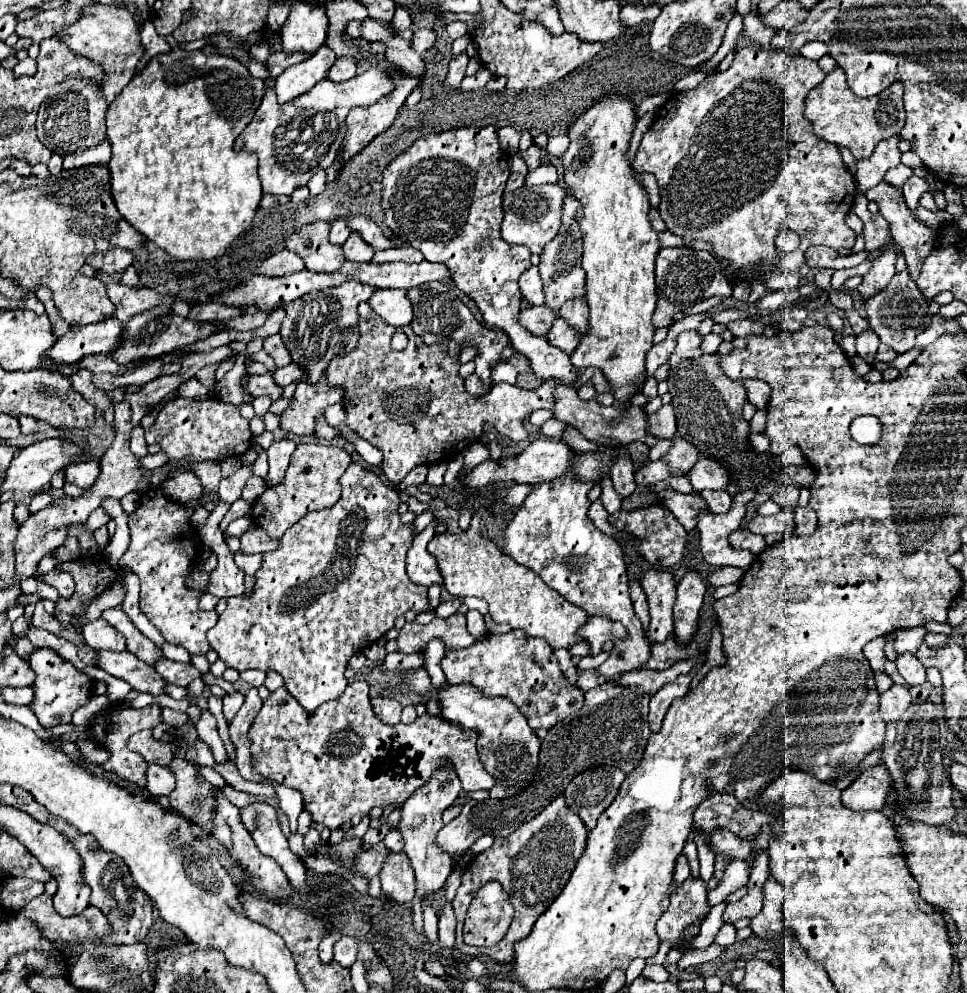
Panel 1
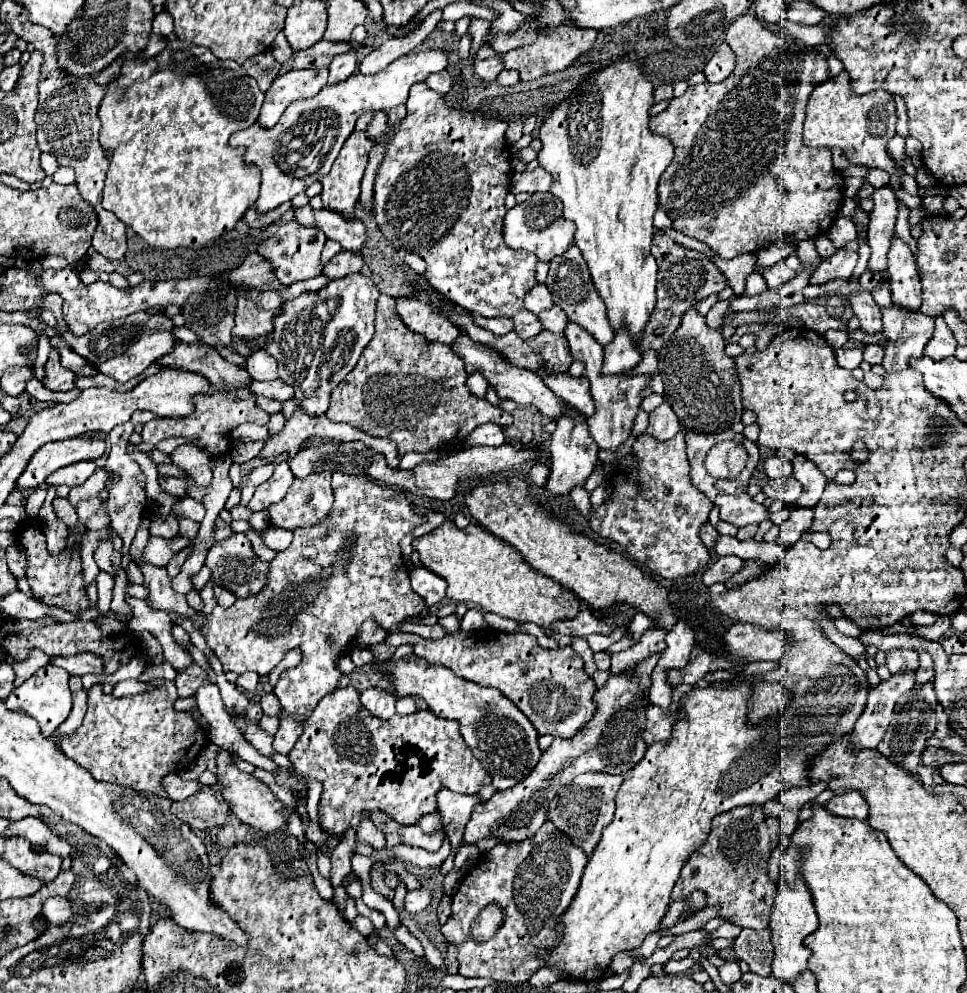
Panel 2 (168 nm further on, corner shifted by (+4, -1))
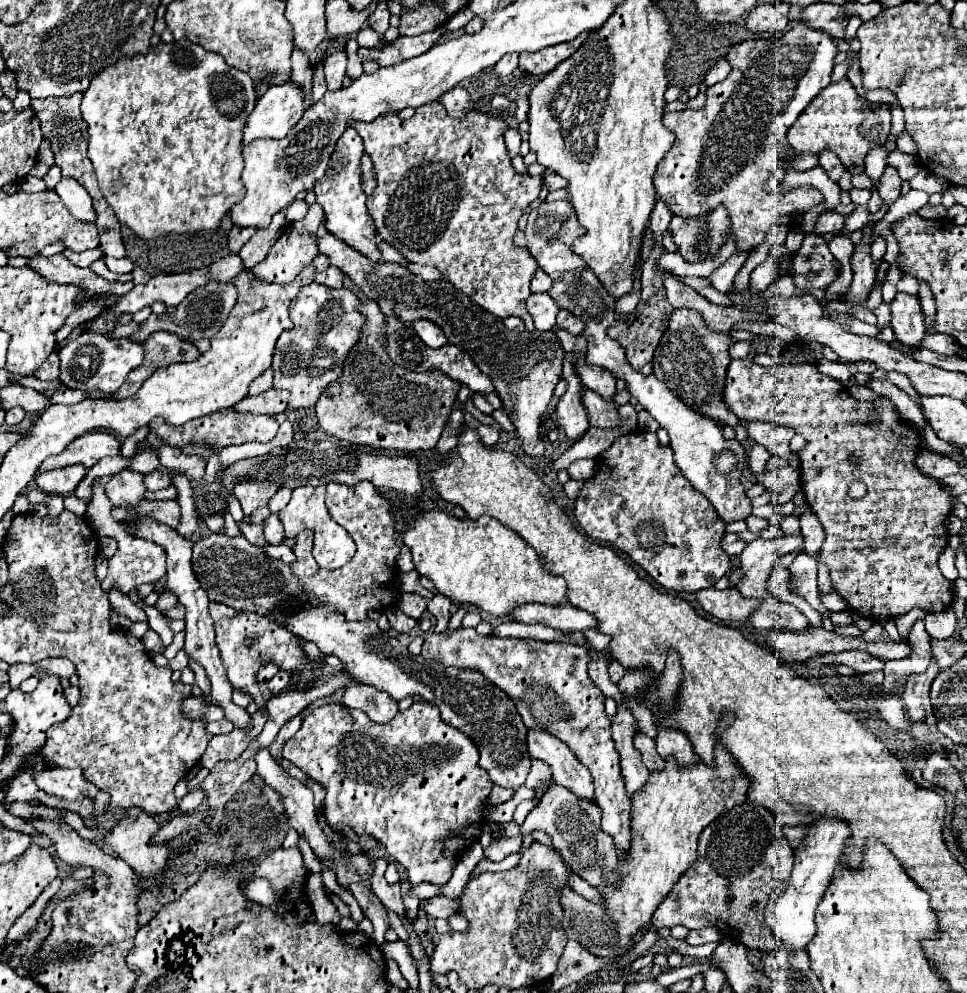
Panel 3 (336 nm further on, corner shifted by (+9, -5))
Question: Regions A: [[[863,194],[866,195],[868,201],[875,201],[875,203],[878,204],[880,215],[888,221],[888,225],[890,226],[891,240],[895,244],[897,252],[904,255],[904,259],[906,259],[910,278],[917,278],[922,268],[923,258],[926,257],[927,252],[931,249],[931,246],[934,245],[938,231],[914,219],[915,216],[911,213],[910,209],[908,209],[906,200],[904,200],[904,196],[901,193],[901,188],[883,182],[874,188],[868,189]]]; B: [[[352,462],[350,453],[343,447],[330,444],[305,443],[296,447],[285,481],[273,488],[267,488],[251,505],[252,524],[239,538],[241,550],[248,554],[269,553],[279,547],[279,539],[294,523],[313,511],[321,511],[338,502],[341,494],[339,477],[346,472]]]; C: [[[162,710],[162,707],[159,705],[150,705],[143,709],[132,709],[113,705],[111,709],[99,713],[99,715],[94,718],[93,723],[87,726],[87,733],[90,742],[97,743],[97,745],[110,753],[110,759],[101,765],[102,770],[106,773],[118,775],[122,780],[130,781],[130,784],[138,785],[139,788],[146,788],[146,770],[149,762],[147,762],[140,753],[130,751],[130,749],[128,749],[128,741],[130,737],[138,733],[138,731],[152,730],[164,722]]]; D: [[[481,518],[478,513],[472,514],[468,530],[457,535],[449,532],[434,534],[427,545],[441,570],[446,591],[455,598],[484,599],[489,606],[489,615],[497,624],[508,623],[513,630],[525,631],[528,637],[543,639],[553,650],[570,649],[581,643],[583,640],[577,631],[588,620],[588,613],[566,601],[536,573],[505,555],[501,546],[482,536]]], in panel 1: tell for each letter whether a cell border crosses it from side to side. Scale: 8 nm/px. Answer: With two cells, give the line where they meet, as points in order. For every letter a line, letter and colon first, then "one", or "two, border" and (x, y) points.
A: one
B: two, border (253, 523), (257, 524), (270, 537), (278, 540)
C: one
D: one

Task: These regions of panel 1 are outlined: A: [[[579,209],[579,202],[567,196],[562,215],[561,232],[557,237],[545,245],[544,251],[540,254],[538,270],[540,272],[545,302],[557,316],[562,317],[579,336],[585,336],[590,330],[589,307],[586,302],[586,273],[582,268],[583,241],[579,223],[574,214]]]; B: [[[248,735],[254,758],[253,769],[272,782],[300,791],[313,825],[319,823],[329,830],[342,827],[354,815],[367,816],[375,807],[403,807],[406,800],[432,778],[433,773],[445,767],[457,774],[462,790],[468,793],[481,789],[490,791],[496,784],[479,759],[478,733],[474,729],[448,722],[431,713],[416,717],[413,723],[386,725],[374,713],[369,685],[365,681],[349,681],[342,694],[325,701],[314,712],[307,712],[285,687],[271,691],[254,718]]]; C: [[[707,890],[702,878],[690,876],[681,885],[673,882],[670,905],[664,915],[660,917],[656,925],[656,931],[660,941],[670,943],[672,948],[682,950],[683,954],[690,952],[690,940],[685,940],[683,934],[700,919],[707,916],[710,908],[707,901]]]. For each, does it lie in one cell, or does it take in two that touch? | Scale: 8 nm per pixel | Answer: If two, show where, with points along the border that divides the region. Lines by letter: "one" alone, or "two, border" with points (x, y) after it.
A: two, border (584, 298), (569, 299), (556, 311)
B: one
C: one

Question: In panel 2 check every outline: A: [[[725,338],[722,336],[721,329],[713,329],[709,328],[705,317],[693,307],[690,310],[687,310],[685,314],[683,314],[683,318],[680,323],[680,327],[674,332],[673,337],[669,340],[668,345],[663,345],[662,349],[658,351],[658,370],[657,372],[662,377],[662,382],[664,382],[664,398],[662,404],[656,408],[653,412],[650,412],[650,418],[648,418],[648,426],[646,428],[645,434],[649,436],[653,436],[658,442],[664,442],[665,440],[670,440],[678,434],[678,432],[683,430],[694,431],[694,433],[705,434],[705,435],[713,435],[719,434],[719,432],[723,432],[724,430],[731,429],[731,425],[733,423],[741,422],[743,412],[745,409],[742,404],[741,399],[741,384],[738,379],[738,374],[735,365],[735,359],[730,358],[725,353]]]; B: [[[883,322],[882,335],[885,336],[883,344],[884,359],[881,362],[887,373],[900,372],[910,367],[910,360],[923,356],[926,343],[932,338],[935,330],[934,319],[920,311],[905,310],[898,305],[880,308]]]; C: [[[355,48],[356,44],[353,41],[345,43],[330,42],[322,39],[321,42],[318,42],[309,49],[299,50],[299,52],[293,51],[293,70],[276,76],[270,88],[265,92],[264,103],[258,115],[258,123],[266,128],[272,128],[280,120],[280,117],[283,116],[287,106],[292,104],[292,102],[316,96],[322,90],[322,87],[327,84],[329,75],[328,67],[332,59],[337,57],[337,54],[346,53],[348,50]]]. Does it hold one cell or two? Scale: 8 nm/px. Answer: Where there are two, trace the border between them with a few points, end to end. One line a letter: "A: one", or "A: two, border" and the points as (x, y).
A: two, border (665, 398), (675, 414), (683, 429)
B: one
C: two, border (327, 68), (310, 68), (293, 69)

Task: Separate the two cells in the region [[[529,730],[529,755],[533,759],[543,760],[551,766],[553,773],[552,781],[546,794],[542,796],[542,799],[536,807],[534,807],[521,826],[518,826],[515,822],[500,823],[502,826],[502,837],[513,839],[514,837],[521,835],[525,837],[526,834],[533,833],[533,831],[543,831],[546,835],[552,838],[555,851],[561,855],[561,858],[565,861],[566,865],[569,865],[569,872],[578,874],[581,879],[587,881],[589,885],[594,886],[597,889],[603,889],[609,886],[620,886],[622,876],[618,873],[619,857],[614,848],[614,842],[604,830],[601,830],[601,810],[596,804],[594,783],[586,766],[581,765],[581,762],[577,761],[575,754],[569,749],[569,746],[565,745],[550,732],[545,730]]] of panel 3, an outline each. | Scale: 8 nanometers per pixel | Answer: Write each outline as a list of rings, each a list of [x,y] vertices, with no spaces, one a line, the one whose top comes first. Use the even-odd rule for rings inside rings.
[[[529,730],[529,755],[551,766],[552,781],[568,788],[577,798],[596,803],[594,783],[586,766],[577,761],[575,754],[550,732]]]
[[[552,783],[546,794],[536,807],[534,807],[521,826],[515,822],[500,823],[502,826],[502,837],[513,839],[521,835],[525,837],[526,834],[533,833],[533,831],[543,831],[546,835],[552,838],[555,851],[561,855],[566,865],[569,865],[569,872],[578,874],[581,879],[587,881],[589,885],[597,889],[603,889],[609,886],[620,886],[622,876],[618,873],[619,857],[614,848],[614,842],[604,830],[601,830],[601,810],[594,802],[588,802],[584,798],[577,798],[577,795],[570,792],[568,788],[562,785]]]

